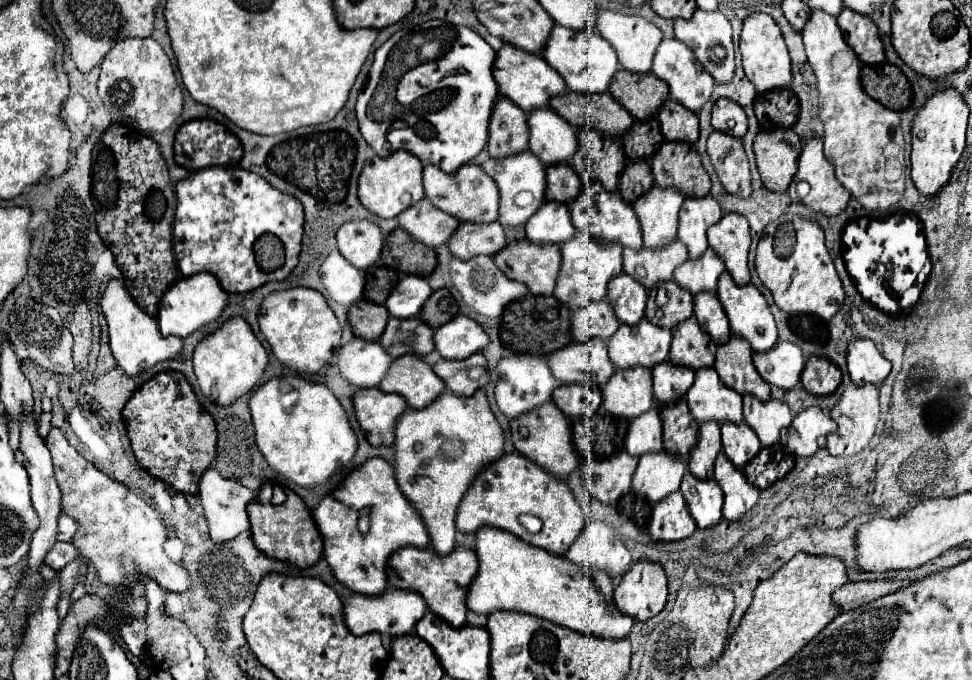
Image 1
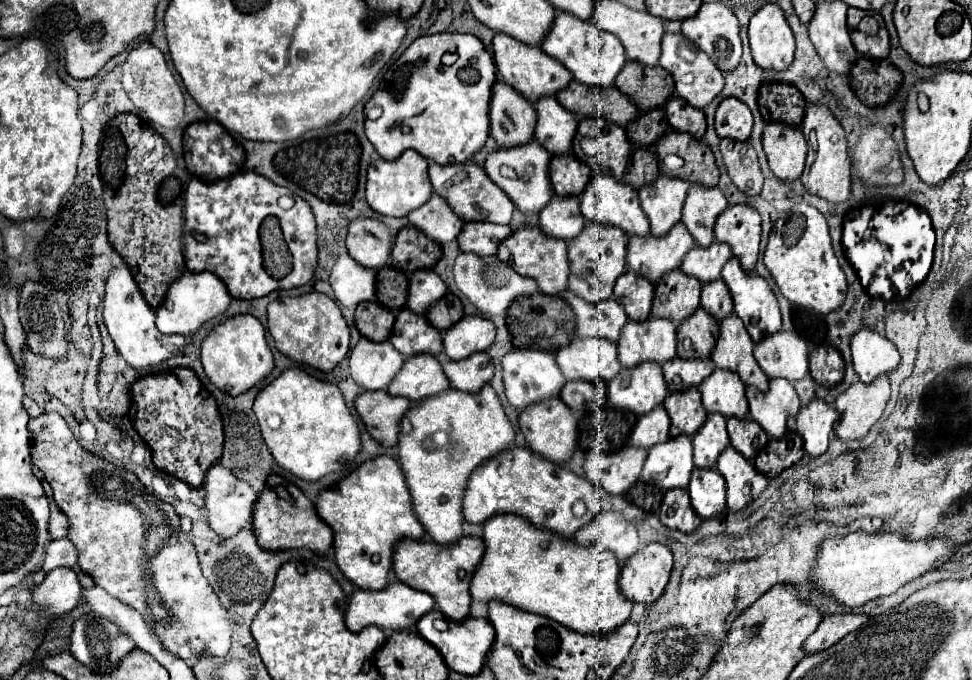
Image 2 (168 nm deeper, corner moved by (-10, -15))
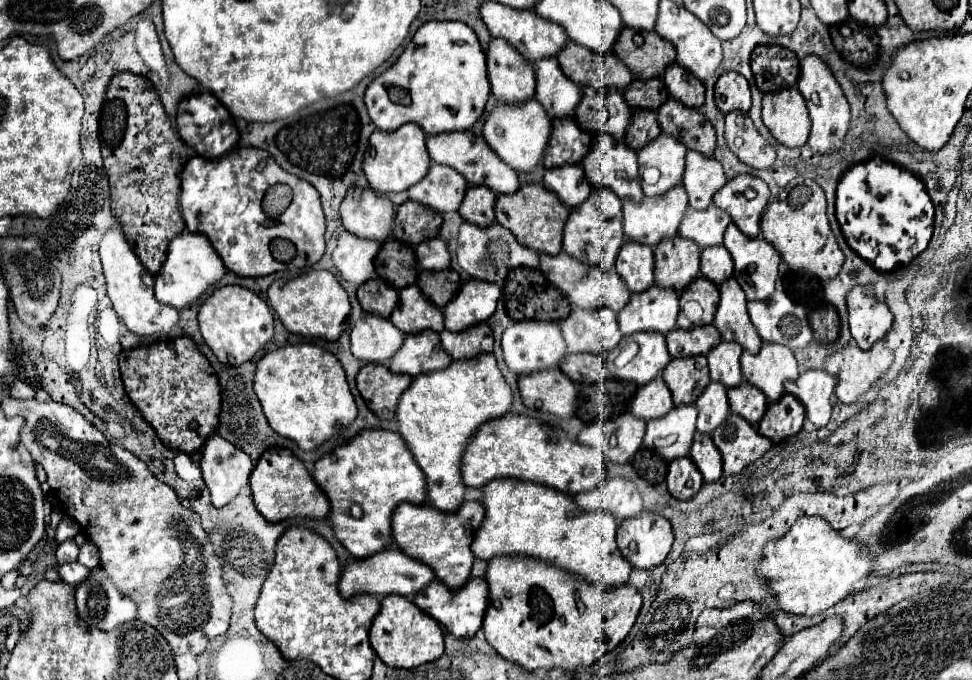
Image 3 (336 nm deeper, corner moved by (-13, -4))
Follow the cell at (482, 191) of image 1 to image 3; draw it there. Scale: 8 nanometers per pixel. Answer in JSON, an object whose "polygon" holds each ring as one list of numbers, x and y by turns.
{"polygon":[[472,131,426,135,426,149,434,163,454,167,466,177,470,185,488,185,494,193,514,193,518,189,518,173,500,161,500,157,490,149,482,135,474,135]]}

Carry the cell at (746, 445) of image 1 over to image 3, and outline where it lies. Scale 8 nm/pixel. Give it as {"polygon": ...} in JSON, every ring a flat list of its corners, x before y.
{"polygon":[[742,383,738,387,730,387,728,389,728,403,730,403,732,413,742,415,752,425,756,425,760,421,760,417,764,415,764,409,766,409,764,393,748,383]]}

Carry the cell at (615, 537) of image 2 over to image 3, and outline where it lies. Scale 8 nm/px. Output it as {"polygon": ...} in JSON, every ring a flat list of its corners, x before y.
{"polygon":[[620,475,612,479,604,479,598,487,590,491,578,493,574,501,582,509,608,509,618,517,618,521,636,517,644,509,638,487,630,479]]}

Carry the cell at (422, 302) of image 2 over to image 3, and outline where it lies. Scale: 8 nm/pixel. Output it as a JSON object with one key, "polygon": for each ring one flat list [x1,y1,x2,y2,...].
{"polygon":[[438,235,416,245,416,257,422,269,446,269,450,267,450,253,446,241]]}

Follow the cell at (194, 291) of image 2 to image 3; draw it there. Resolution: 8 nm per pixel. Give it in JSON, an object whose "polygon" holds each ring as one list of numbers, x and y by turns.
{"polygon":[[182,231,168,245,166,261,162,263,160,271,156,273,154,293,156,293,156,299,160,303,172,305,176,309,182,309,182,307,190,305,194,299,198,299,210,285,220,281,224,273,226,273,226,267,220,261,220,255,212,247,208,237,202,235,202,233]]}

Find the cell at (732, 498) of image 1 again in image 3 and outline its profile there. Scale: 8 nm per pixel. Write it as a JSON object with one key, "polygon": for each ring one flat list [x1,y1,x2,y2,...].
{"polygon":[[730,413,712,433,712,441,722,453,724,473,740,473,746,465,760,459,770,447,772,441,762,437,756,425,744,421,744,417]]}

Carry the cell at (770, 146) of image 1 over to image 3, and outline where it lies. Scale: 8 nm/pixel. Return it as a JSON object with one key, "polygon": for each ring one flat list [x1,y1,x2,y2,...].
{"polygon":[[796,85,764,93,762,119,772,135,786,147,802,147,808,141,810,117]]}

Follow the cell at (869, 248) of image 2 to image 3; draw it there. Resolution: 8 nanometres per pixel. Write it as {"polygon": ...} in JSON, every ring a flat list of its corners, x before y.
{"polygon":[[872,155,842,173,836,187,836,219,848,245,878,271,894,271,918,257,930,243,934,205,920,177,908,169]]}

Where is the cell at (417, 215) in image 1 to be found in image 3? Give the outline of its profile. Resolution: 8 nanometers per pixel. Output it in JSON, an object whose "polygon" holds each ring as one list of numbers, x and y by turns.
{"polygon":[[432,163,424,179,420,179,416,185,408,189,410,199,424,203,438,213,458,211,460,201,464,199,468,181,464,175,460,175,456,169,448,165]]}

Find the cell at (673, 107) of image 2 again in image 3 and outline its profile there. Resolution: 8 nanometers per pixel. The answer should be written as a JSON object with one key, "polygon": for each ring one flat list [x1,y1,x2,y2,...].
{"polygon":[[670,63,664,71,664,83,672,97,682,101,688,107,702,107,704,103,704,85,700,79,692,77,678,63]]}

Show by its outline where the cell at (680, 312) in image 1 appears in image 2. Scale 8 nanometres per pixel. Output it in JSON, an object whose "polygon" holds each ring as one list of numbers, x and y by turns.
{"polygon":[[681,270,671,272,665,280,661,280,661,284,655,286,651,316,681,324,697,312,699,296,701,284,697,284,697,280,685,276]]}

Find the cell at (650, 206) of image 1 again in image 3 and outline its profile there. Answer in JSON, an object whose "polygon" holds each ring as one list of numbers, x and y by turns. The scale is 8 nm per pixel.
{"polygon":[[660,133,656,139,646,143,638,151,638,165,640,171,648,167,656,167,660,171,660,179,656,183,642,183,642,191,648,197,656,197,672,189,674,185,682,183,684,175,684,157,686,157,686,145,678,141,672,135]]}

